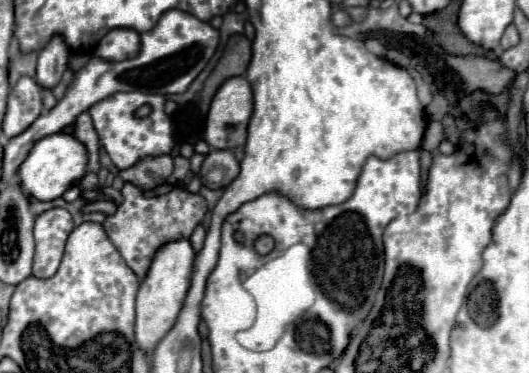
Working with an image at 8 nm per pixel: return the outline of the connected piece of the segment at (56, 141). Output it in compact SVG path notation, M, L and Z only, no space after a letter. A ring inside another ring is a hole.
M51 134L41 138L33 150L29 152L27 160L19 168L19 180L23 192L37 200L55 200L63 196L65 190L75 186L87 174L89 154L83 142L79 142L73 134Z

